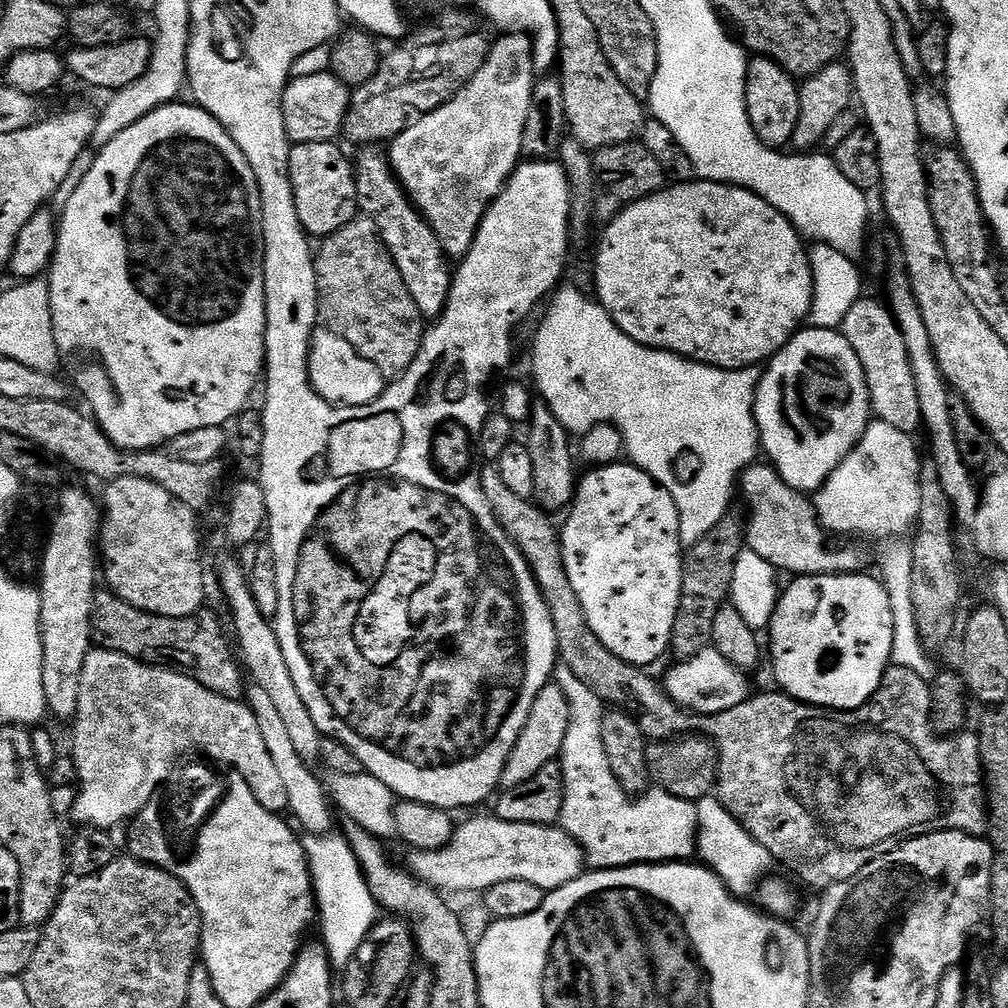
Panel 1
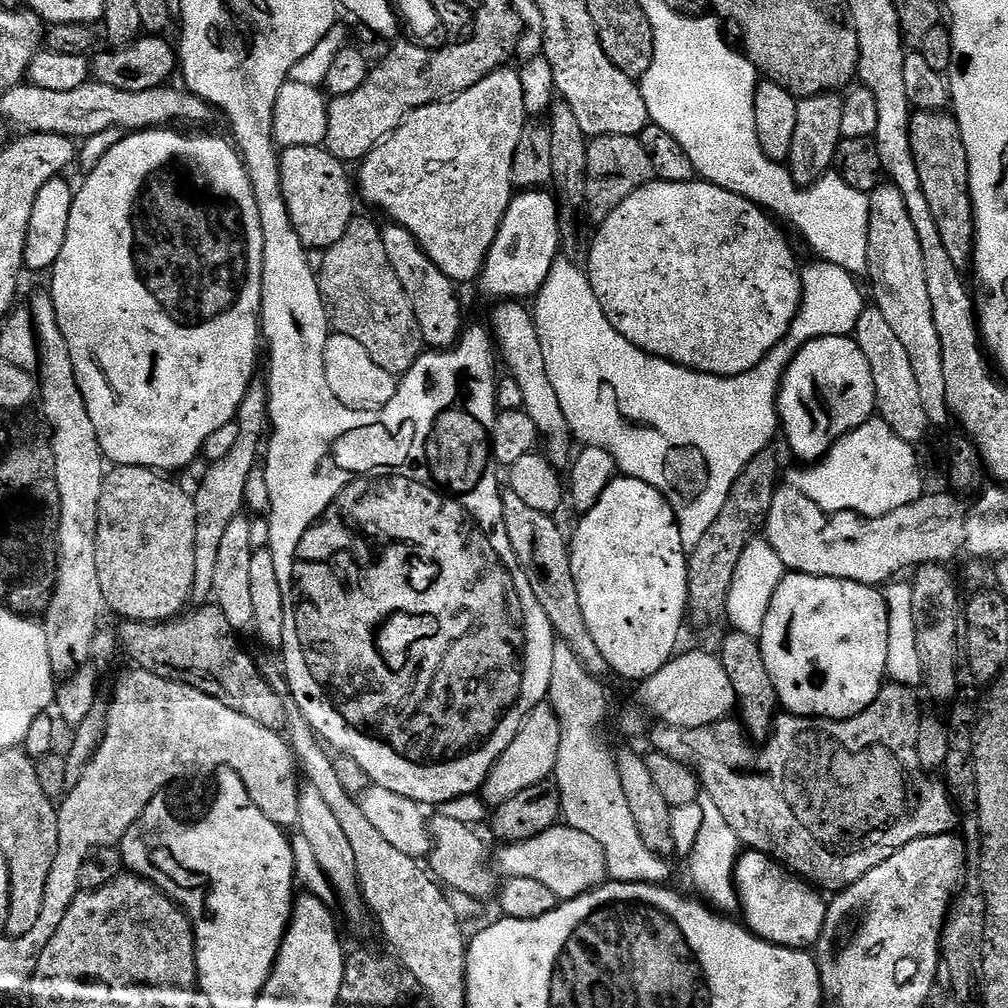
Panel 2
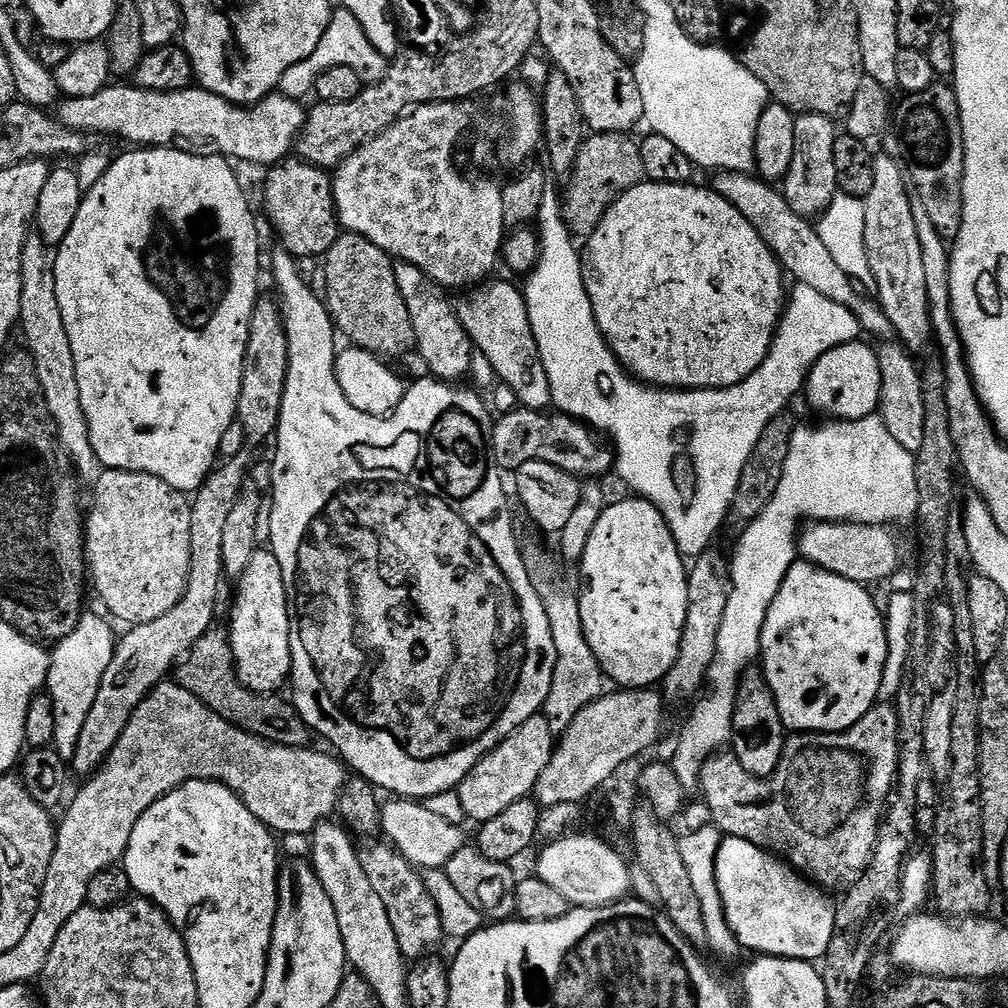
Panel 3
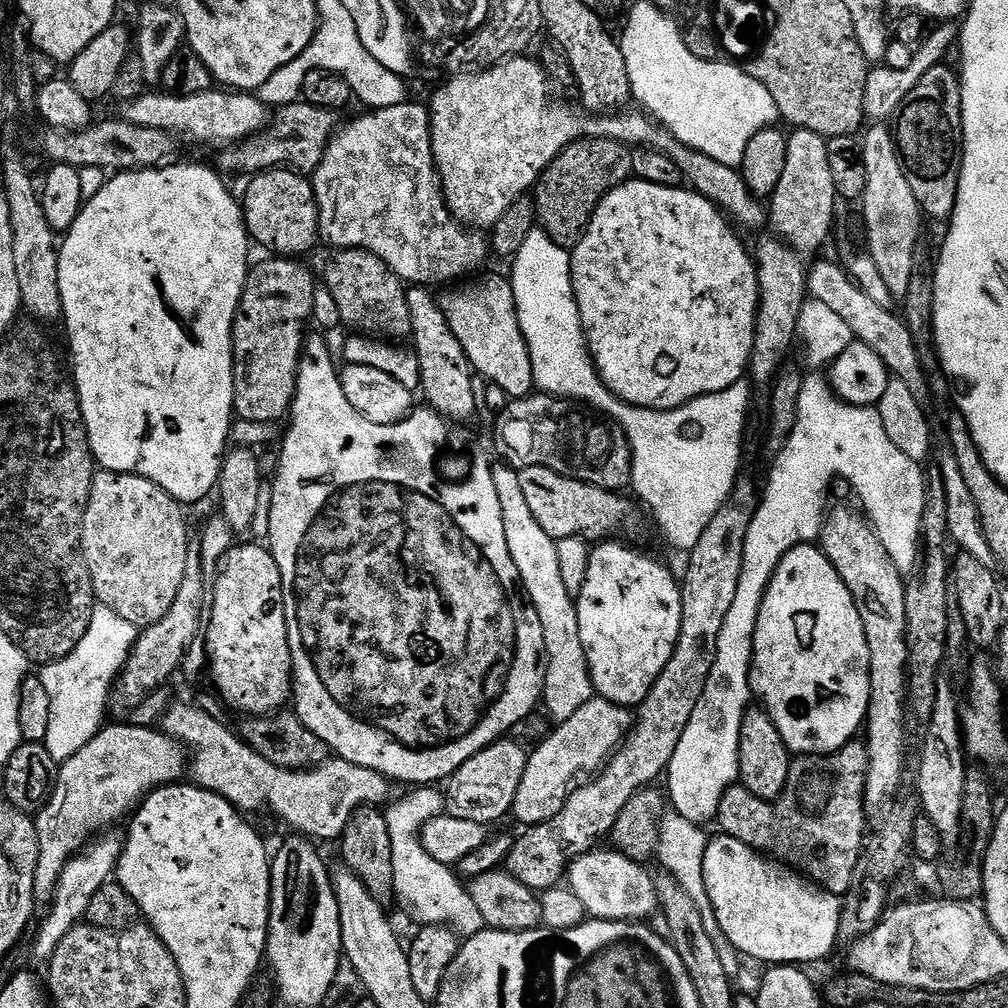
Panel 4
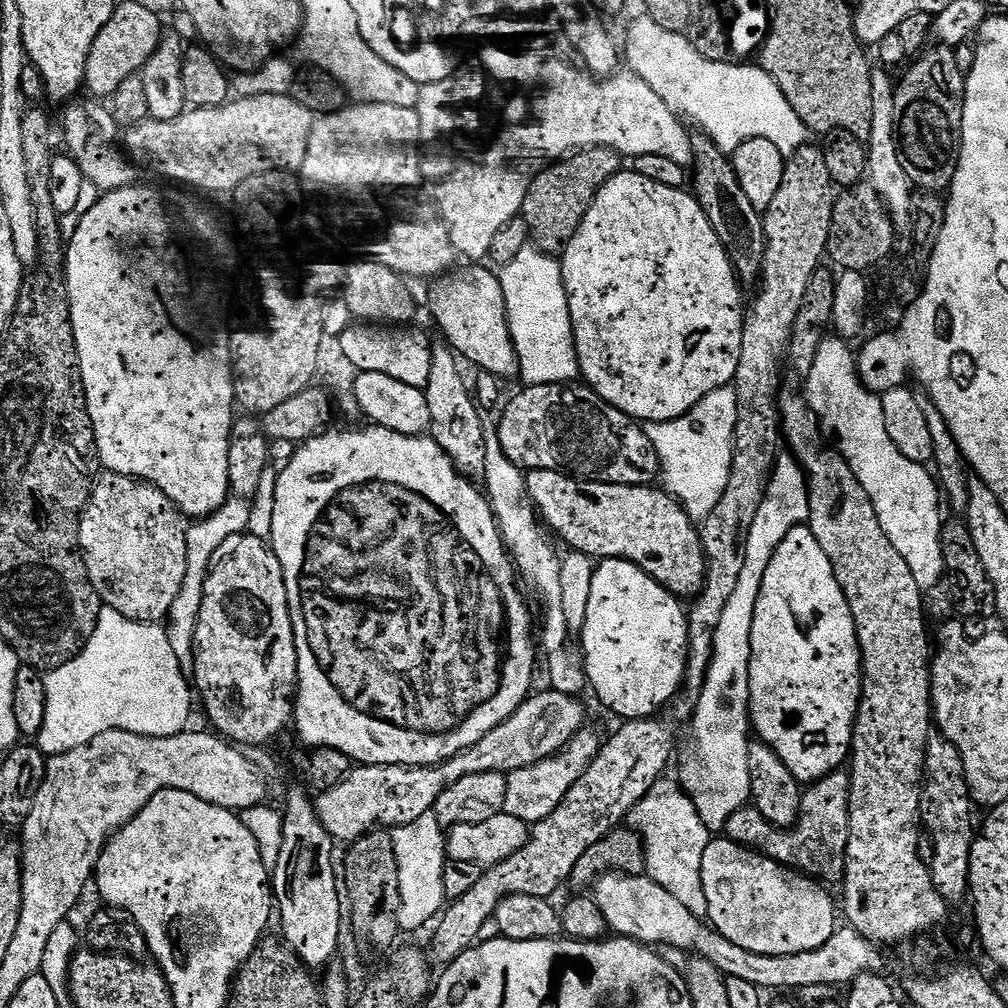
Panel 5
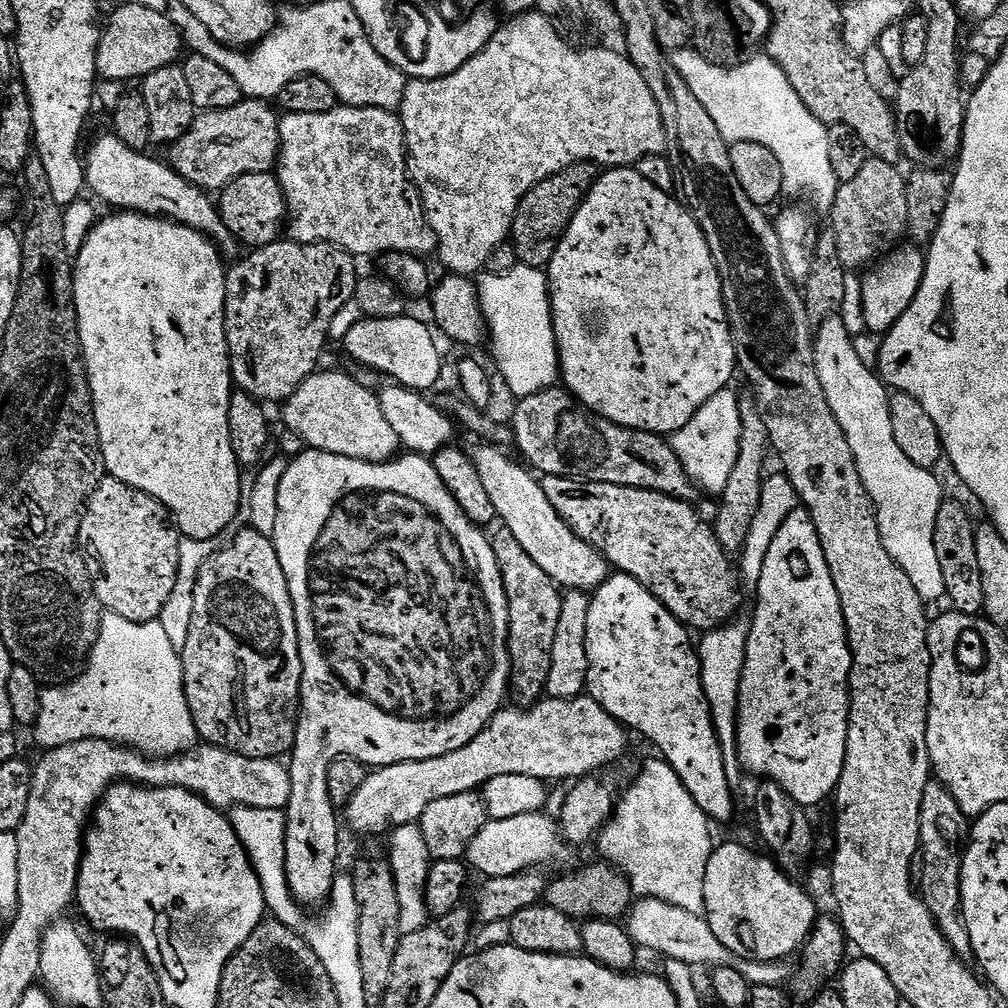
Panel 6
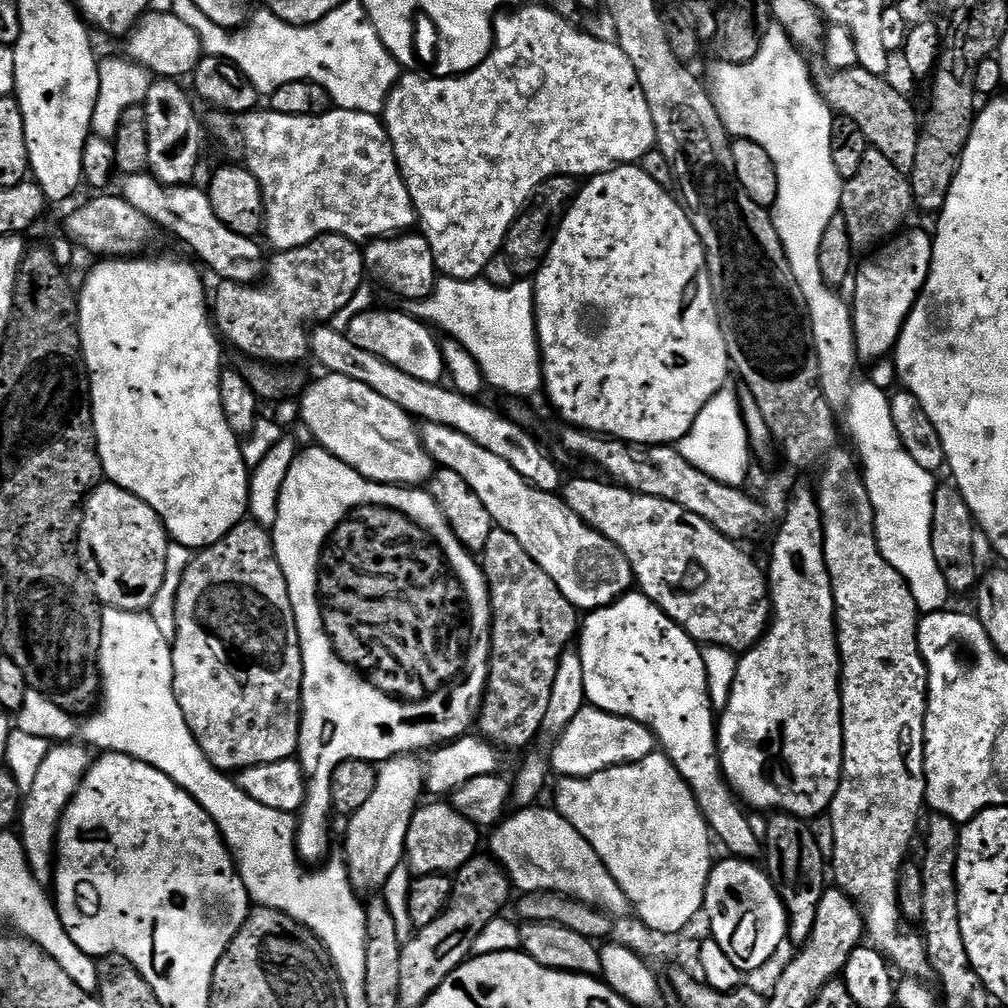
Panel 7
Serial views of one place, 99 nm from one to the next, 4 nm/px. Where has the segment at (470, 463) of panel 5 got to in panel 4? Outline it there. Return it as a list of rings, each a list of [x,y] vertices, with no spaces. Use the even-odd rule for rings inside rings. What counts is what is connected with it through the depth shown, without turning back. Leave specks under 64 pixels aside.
[[[412,286],[407,289],[408,305],[412,315],[411,343],[414,342],[414,351],[420,367],[419,391],[424,392],[427,407],[433,412],[440,413],[445,420],[468,420],[478,408],[478,388],[472,381],[474,369],[466,358],[466,350],[462,342],[450,330],[450,322],[446,322],[446,314],[442,314],[440,301],[435,295],[431,296],[429,289],[424,286]]]

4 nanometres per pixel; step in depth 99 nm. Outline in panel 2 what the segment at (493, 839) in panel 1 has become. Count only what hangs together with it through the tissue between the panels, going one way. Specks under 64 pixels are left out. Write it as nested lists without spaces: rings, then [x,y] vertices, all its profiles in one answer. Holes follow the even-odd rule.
[[[567,826],[551,828],[538,834],[538,838],[530,838],[526,842],[505,844],[499,850],[501,852],[496,860],[494,856],[494,864],[505,877],[534,878],[542,882],[542,886],[554,890],[561,901],[572,900],[591,888],[599,888],[608,875],[602,846],[598,846],[590,834],[582,834],[582,830]]]

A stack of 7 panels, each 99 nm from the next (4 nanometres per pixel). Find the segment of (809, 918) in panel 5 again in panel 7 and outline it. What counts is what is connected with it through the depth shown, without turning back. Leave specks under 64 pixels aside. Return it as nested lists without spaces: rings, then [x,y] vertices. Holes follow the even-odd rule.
[[[735,857],[717,861],[704,895],[704,909],[710,914],[707,927],[711,939],[726,950],[726,958],[730,958],[730,962],[734,962],[734,966],[745,974],[756,972],[763,964],[770,963],[772,955],[786,944],[788,934],[788,915],[782,898],[767,871],[758,867],[753,861]]]

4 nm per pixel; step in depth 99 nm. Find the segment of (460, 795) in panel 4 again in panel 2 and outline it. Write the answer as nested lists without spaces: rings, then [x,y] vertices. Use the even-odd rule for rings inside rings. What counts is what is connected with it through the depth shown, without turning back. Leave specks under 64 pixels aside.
[[[545,702],[534,706],[522,726],[516,732],[514,742],[494,762],[490,774],[484,779],[482,799],[488,806],[495,806],[514,798],[514,794],[527,790],[529,786],[543,784],[555,773],[558,762],[558,746],[562,738],[560,723],[551,704]]]

